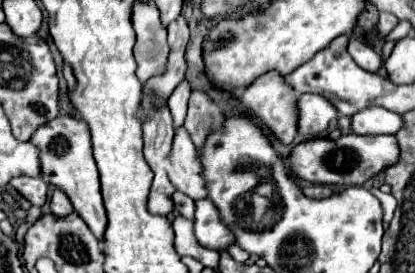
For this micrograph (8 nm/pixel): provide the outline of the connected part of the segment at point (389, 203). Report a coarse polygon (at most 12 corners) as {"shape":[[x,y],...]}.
{"shape":[[376,188],[372,194],[380,198],[384,208],[384,222],[388,224],[396,210],[396,198],[382,194]]}

